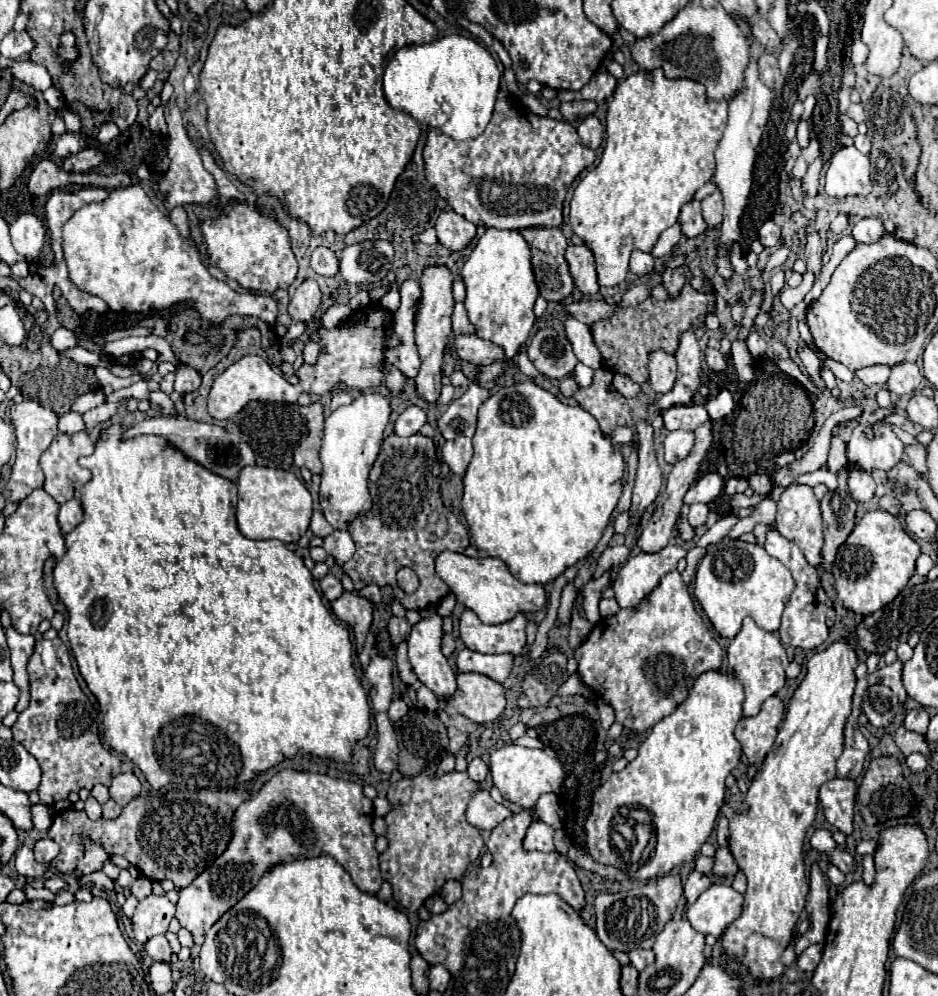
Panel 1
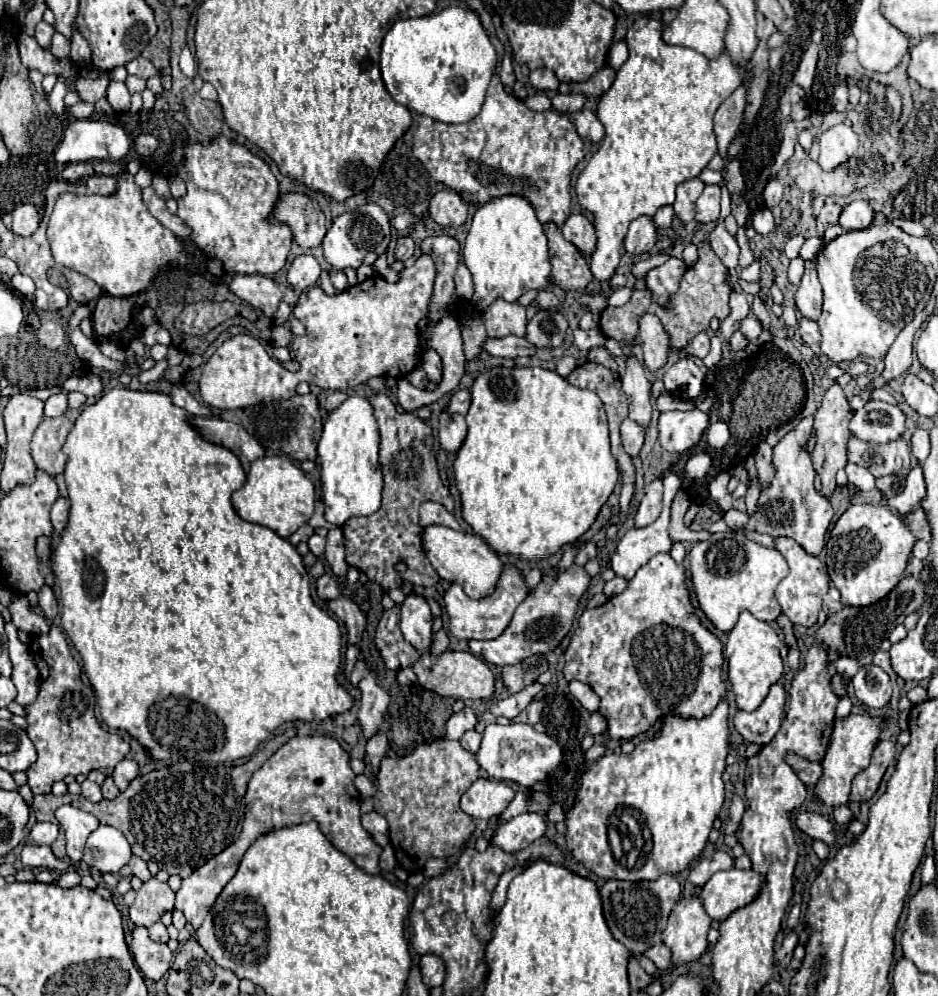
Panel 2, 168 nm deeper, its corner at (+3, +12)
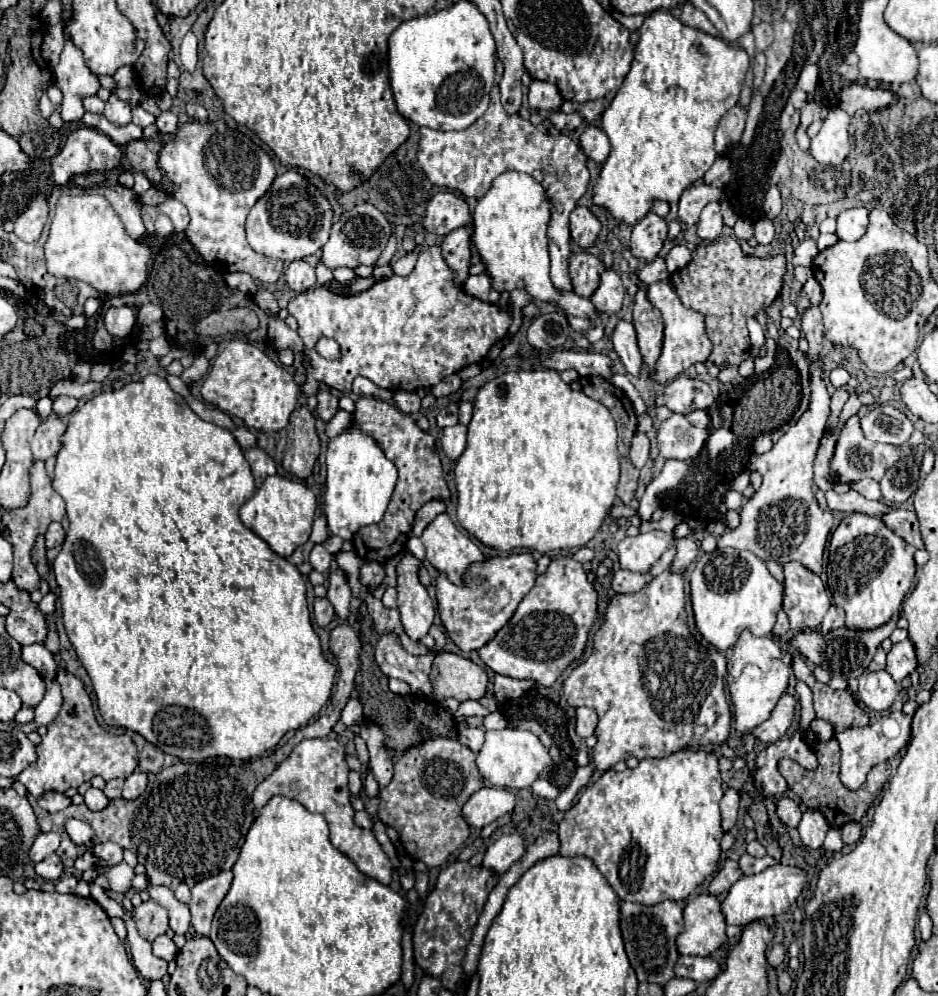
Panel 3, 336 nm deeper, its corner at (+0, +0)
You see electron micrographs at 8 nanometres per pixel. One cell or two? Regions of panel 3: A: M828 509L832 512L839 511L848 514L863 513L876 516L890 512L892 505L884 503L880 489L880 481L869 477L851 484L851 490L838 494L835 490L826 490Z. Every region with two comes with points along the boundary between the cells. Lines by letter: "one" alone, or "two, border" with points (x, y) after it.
A: two, border (851, 489), (855, 489), (869, 499), (882, 500)

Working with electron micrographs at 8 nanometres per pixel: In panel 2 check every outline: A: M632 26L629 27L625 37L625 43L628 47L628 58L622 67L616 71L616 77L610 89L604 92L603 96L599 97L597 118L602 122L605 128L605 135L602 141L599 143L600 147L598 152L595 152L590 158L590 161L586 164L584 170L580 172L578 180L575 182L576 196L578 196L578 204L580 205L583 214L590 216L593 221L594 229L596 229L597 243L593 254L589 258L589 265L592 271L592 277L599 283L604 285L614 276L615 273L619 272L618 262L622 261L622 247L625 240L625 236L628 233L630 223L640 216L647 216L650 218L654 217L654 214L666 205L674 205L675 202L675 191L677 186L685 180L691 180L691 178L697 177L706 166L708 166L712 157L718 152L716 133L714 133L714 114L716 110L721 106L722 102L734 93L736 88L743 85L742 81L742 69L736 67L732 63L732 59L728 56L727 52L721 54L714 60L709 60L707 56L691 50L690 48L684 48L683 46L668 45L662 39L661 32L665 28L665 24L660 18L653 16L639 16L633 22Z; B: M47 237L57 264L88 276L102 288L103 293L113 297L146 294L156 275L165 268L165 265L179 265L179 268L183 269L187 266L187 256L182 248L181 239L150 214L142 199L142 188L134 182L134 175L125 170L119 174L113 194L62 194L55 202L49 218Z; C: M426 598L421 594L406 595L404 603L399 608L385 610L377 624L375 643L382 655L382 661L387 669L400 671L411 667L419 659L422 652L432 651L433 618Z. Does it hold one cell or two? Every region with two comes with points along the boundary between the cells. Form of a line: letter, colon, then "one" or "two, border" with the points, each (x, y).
A: one
B: one
C: two, border (398, 608), (400, 633), (414, 648), (421, 652)

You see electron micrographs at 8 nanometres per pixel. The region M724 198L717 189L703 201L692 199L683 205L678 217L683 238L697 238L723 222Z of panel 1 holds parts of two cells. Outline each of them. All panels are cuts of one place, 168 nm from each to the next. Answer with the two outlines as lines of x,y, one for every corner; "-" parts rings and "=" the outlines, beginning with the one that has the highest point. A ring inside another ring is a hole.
718,189
701,201
701,208
707,228
713,230
720,227
723,222
724,198
=
692,199
683,205
678,217
683,238
697,238
699,234
704,234
707,223
703,220
701,201

